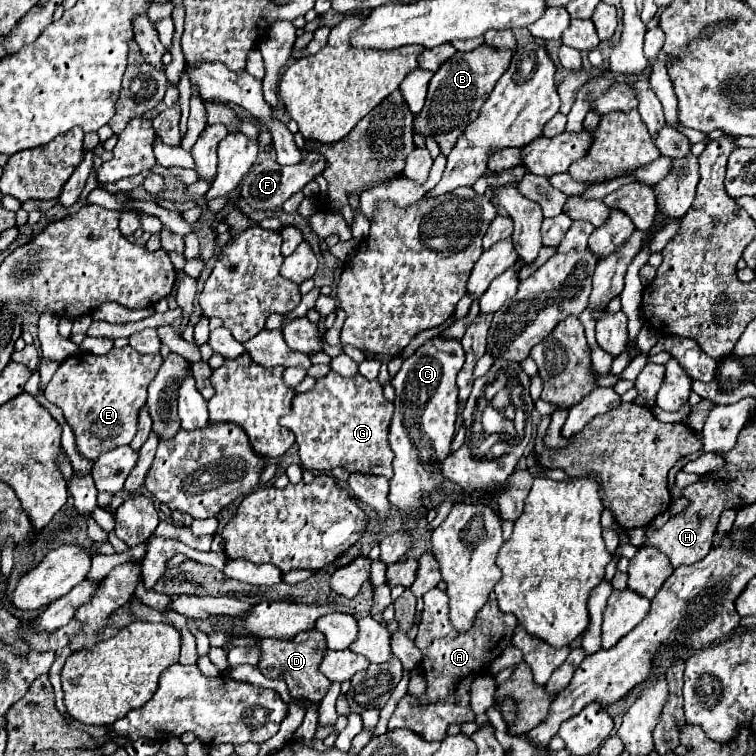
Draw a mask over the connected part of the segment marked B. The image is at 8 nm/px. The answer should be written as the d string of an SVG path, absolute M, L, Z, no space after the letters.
M483 45L481 49L473 49L469 53L457 51L433 75L425 107L415 117L415 131L423 133L425 137L433 137L439 143L441 151L447 155L453 149L457 137L465 131L465 125L469 125L469 121L479 115L485 97L489 97L489 89L493 89L497 79L505 73L511 63L511 57L511 49L493 49L489 45Z

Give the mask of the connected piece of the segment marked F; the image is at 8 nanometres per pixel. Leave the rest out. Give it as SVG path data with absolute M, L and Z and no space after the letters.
M301 133L295 135L295 143L297 143L299 149L307 151L307 157L305 157L303 163L291 165L291 167L283 167L283 165L279 165L279 163L273 161L273 159L265 159L265 161L261 161L259 165L251 167L251 171L243 177L243 181L241 181L241 197L243 197L251 207L255 207L255 209L275 209L275 207L281 209L281 205L283 205L293 193L299 193L309 181L313 181L317 175L323 173L323 169L325 169L325 157L323 157L321 153L317 153L317 151L309 151Z

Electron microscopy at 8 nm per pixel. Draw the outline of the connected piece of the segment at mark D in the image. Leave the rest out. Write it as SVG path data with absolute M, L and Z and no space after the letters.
M317 629L313 631L307 631L307 633L299 633L295 639L291 641L279 641L279 639L259 639L261 643L261 673L269 679L283 679L289 687L289 693L291 697L295 699L309 699L309 701L315 701L319 703L331 681L323 677L323 673L319 671L319 665L321 665L321 657L325 655L325 635Z

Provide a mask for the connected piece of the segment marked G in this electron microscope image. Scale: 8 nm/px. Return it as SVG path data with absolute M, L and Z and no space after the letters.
M329 371L325 377L317 379L315 387L307 393L297 393L291 401L291 411L281 417L281 425L291 429L297 437L301 465L309 471L331 471L333 467L345 467L349 473L359 471L365 475L383 475L387 479L393 477L393 452L389 451L387 441L389 421L393 415L393 403L383 397L383 389L379 381L369 381L361 375L341 377L335 371Z

